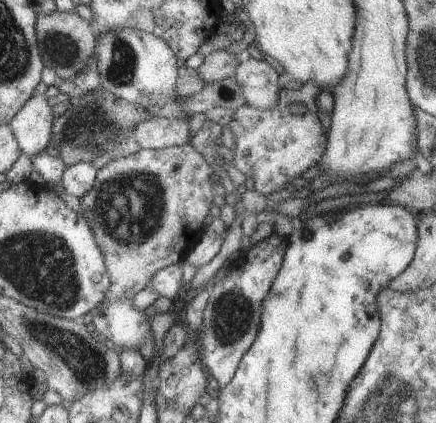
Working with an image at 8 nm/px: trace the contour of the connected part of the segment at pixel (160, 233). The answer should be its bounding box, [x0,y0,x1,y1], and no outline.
[79,144,218,298]

